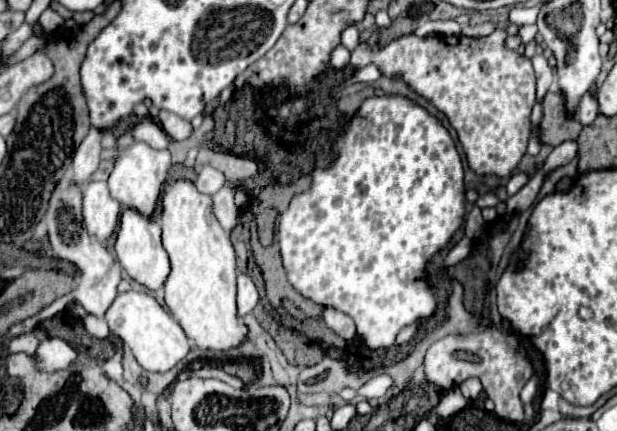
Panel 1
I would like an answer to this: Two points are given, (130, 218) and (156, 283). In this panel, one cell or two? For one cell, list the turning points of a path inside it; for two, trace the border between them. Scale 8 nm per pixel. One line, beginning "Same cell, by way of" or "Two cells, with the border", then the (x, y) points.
Same cell, by way of (147, 251)

